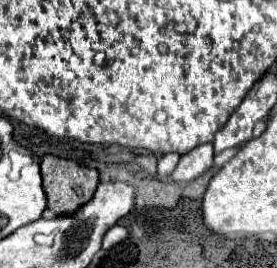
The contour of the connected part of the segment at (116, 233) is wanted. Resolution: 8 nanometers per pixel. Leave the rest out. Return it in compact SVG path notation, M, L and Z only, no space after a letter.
M115 225L115 227L111 227L111 229L105 233L103 245L105 245L105 249L109 249L109 247L113 247L113 245L125 241L125 239L127 239L127 229L121 227L121 225Z

